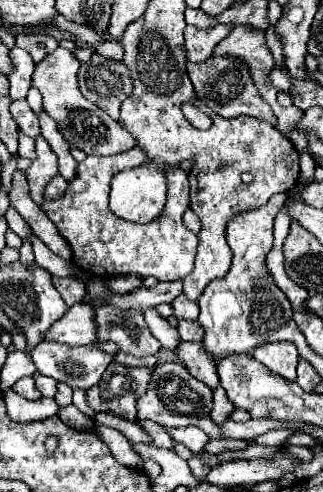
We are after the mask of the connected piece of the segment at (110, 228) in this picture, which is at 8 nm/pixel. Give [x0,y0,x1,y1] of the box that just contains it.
[46,148,196,280]

